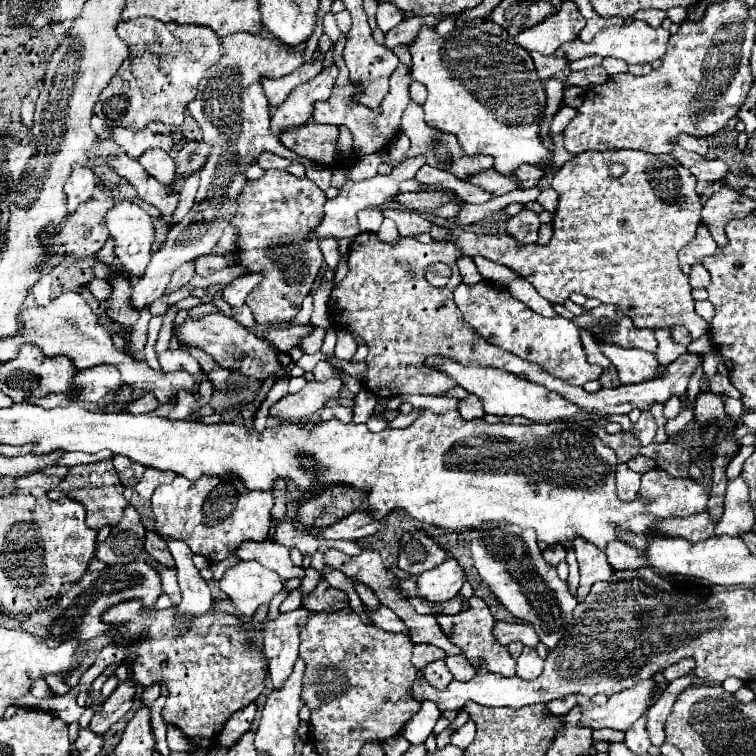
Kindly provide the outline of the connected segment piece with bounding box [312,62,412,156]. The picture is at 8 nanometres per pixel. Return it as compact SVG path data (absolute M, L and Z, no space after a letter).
M338 62L340 66L340 74L338 74L338 80L336 80L336 86L334 86L334 92L328 100L322 100L322 102L314 102L314 110L312 110L312 118L314 122L318 124L334 124L334 126L346 126L350 132L352 132L352 138L354 138L354 150L358 156L366 156L366 154L374 154L374 152L380 152L384 150L400 132L400 120L402 120L402 114L410 102L410 68L404 66L404 64L398 64L398 68L392 72L390 76L390 90L388 94L384 96L382 100L382 106L380 106L380 112L374 112L370 110L368 106L356 102L356 96L360 94L360 88L348 78L348 68Z

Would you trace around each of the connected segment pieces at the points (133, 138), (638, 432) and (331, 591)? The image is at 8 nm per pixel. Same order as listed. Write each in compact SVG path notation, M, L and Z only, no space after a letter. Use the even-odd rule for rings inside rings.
M112 128L112 140L132 158L140 158L150 148L160 148L172 152L174 140L164 134L154 134L148 128L144 130L128 130L128 128Z
M642 412L640 420L633 424L633 432L640 440L642 446L650 444L656 434L656 420L650 412Z
M320 578L318 586L310 594L302 596L302 606L310 612L336 612L348 606L348 598L342 590L332 588L324 578Z

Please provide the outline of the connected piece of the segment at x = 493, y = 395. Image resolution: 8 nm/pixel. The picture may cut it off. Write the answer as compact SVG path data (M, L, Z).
M428 356L424 362L428 368L434 368L438 372L448 374L460 388L464 388L468 394L476 394L484 402L486 414L494 416L524 416L530 422L554 422L562 418L570 418L580 412L576 404L570 404L564 400L560 394L546 390L540 384L532 384L512 372L506 372L502 368L492 368L492 366L462 366L450 358L444 356Z

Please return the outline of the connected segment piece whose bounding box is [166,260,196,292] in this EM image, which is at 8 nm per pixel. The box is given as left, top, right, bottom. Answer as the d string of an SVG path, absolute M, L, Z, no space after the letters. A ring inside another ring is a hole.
M190 260L188 264L182 264L182 266L172 274L172 280L170 280L166 292L174 292L174 290L182 288L184 284L188 284L188 282L194 278L194 270L196 270L196 268L194 268L194 260Z

